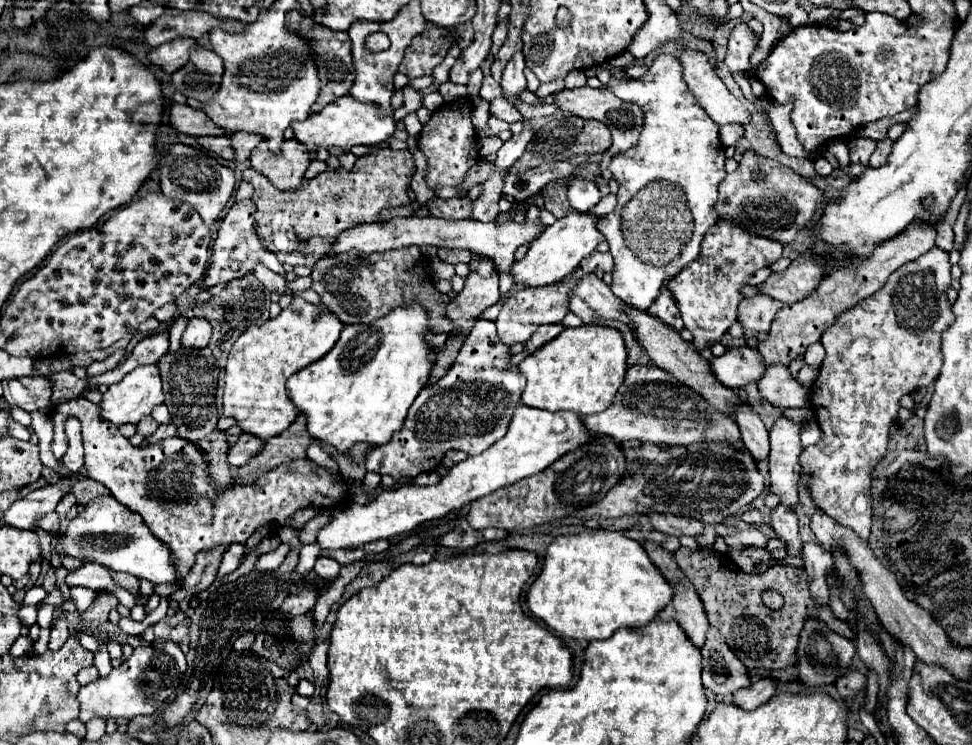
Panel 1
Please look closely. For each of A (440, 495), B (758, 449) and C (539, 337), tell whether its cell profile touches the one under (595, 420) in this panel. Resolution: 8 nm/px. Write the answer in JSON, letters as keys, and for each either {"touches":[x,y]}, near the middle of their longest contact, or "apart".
{"A":{"touches":[587,427]},"B":{"touches":[739,430]},"C":"apart"}

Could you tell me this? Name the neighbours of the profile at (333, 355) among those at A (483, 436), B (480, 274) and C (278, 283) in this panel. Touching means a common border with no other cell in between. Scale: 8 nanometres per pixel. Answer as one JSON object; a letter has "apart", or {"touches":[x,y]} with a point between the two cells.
{"A":{"touches":[405,419]},"B":{"touches":[432,366]},"C":"apart"}

